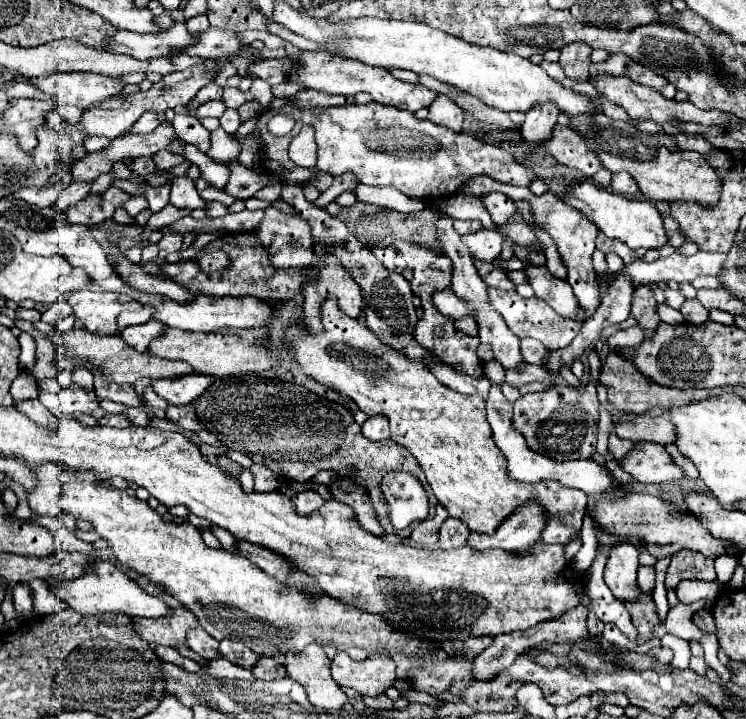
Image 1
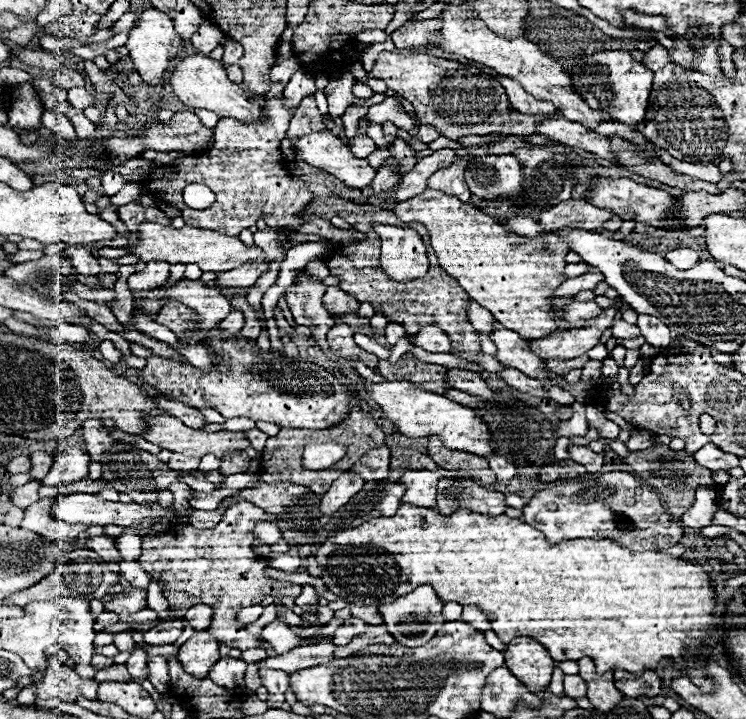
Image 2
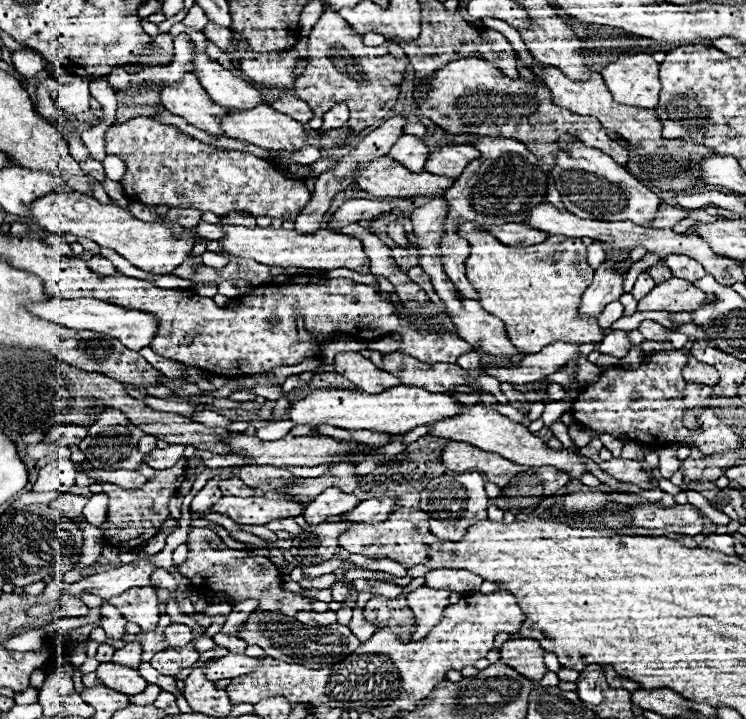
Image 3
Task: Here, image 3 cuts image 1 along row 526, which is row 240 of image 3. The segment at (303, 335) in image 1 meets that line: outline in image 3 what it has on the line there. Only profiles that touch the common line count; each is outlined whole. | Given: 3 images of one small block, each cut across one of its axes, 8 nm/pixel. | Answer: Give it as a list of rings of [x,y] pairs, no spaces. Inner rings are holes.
[[[470,222],[460,226],[460,236],[470,242],[466,276],[476,288],[482,308],[504,322],[510,342],[522,354],[536,354],[554,342],[598,344],[604,340],[606,330],[598,326],[596,318],[582,318],[578,312],[582,294],[594,276],[580,238],[548,236],[536,246],[508,248]]]

